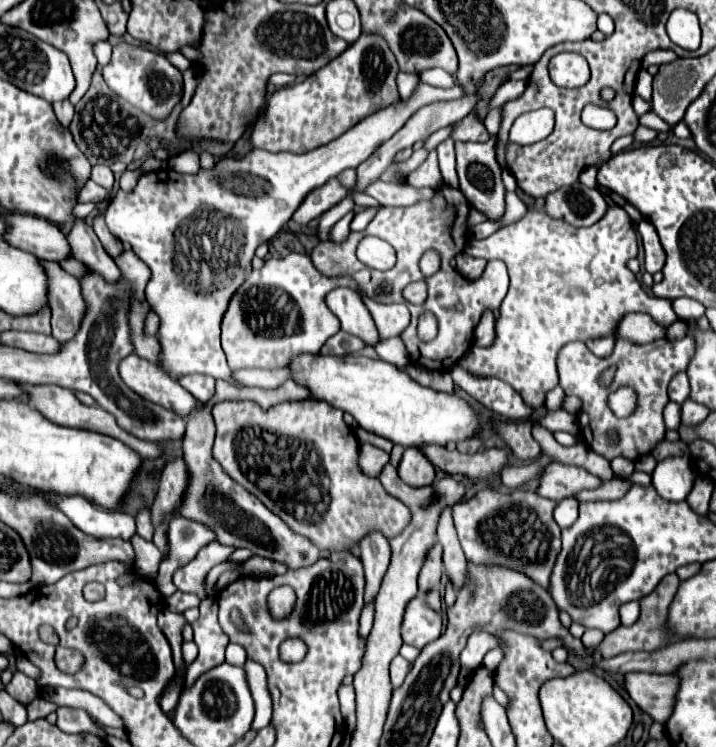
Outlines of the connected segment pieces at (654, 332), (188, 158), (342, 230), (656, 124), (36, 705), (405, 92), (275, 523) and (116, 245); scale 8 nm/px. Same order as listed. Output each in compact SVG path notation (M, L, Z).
M626 314L616 328L616 336L632 340L634 344L648 344L652 340L664 338L666 328L656 324L648 314Z
M182 152L176 158L168 160L168 166L176 168L178 172L196 172L198 166L200 166L200 158L198 158L198 154L186 154L186 152Z
M354 210L348 212L348 216L344 216L344 220L340 220L340 222L332 228L332 234L330 234L330 240L332 240L332 242L342 242L342 240L346 240L346 236L350 234L350 222L352 222L354 214L356 214Z
M653 111L641 116L639 118L639 124L662 132L669 132L672 129Z
M36 698L26 706L29 721L45 718L52 712L56 712L58 705L44 700L44 698Z
M400 72L400 74L396 76L396 86L398 86L398 92L400 92L400 96L402 96L404 100L414 92L414 88L416 88L418 82L420 82L418 74L406 74L406 72Z
M216 380L216 396L208 400L208 404L202 404L188 416L188 430L186 438L182 440L182 452L184 462L188 466L188 492L184 494L184 504L180 504L180 512L176 516L184 516L196 522L206 524L216 532L216 540L226 546L234 548L248 548L258 556L278 560L288 564L288 568L300 568L306 564L312 564L320 558L320 550L304 536L292 532L278 516L274 516L256 496L252 496L246 488L236 484L214 460L212 456L212 442L214 442L214 420L212 420L212 406L216 402L226 400L226 396L240 396L242 400L256 400L264 410L270 406L284 402L284 400L304 400L310 396L310 392L300 392L300 386L292 380L284 382L282 386L274 390L264 388L238 388L228 384L226 380Z
M98 214L98 216L94 218L92 228L94 228L96 236L100 238L104 250L106 250L110 256L118 256L118 254L122 252L122 242L108 230L108 226L104 224L104 216L102 216L102 214Z

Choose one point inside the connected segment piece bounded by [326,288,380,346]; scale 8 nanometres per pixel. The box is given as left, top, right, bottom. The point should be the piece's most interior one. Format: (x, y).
(349, 309)

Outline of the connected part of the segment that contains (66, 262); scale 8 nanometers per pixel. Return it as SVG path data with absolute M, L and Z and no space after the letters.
M68 256L68 258L60 260L58 264L60 264L66 272L70 272L72 276L76 276L76 278L80 278L82 272L84 272L84 264L80 264L80 260L76 260L74 256Z

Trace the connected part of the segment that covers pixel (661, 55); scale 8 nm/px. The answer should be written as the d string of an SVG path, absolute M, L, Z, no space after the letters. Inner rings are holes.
M652 50L644 56L642 60L642 68L648 68L650 64L666 64L666 62L674 62L678 56L672 50Z

